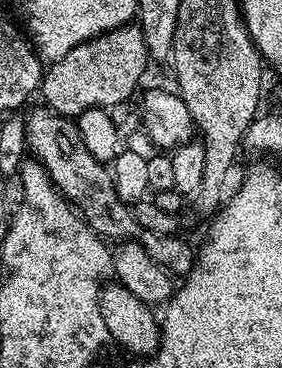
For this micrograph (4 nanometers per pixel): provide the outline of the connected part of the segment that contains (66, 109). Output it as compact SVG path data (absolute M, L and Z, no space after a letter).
M137 23L123 24L76 46L76 50L68 50L64 58L53 61L45 69L40 96L46 99L44 104L49 111L71 118L77 118L89 108L113 109L113 104L122 104L134 91L139 91L138 83L146 72L146 60L150 59L146 33Z

